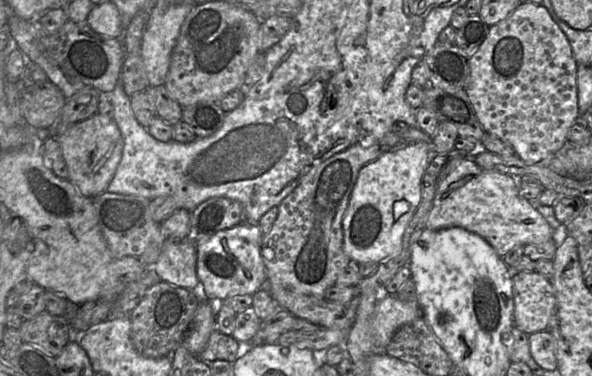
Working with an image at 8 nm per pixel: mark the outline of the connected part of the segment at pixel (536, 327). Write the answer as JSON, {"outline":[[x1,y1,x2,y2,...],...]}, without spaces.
{"outline":[[520,271,512,280,514,326,528,335,547,330,556,307,551,280,537,271]]}

